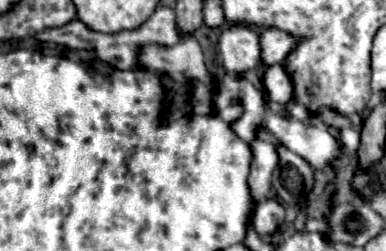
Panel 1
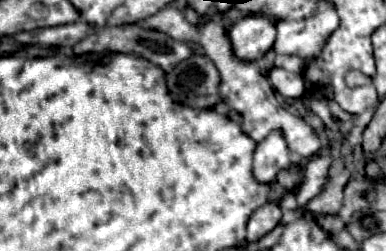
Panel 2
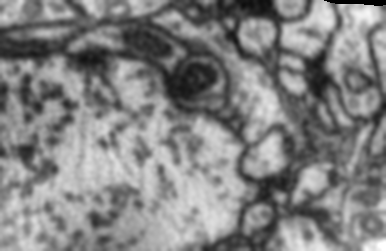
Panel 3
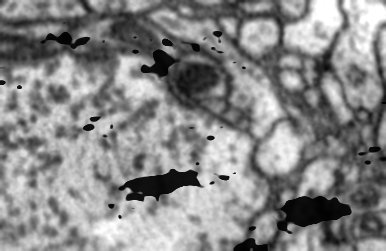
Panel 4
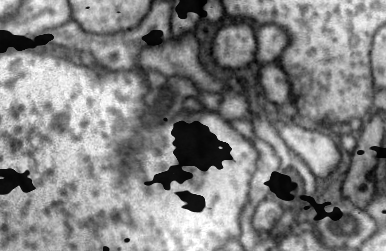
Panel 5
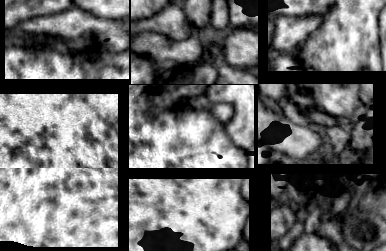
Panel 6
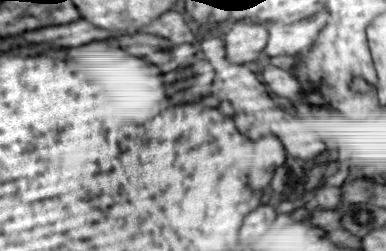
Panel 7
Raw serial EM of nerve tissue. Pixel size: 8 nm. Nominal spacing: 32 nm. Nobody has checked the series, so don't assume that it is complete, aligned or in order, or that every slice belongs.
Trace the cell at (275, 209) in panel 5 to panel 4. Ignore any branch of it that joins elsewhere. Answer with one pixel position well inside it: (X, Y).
(263, 233)

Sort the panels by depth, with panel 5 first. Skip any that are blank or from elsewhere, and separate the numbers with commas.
5, 1, 6, 7, 2, 3, 4

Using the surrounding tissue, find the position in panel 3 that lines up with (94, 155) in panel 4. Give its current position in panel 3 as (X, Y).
(94, 158)

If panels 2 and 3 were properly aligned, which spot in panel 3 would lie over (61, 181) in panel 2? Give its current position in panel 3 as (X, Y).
(57, 187)

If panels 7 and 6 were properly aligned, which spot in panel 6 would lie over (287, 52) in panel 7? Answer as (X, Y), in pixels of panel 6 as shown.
(298, 42)

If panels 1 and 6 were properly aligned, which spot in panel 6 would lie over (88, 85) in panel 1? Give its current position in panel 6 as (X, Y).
(70, 100)

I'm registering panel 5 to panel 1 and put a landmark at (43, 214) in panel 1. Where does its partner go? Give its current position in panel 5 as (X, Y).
(46, 210)

